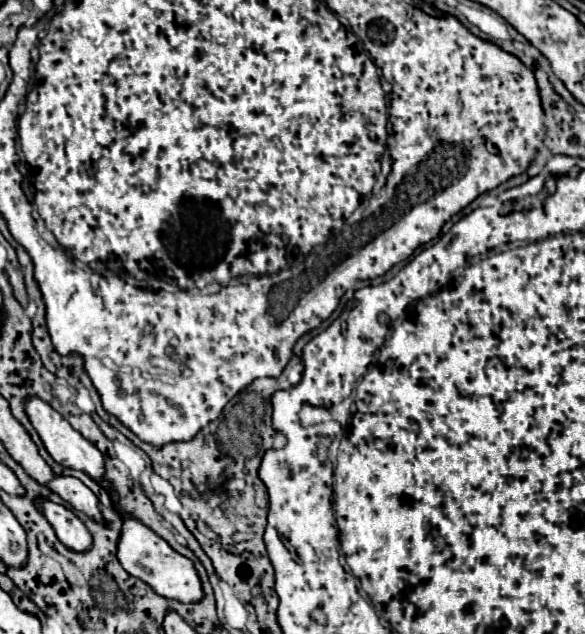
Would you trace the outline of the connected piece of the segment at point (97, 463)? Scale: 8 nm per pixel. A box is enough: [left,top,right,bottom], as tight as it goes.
[24,396,118,510]

